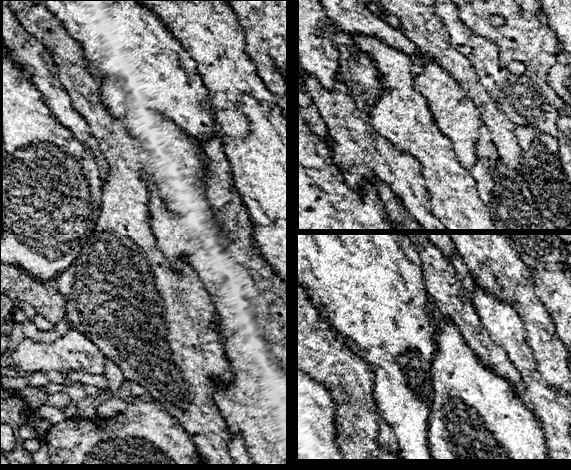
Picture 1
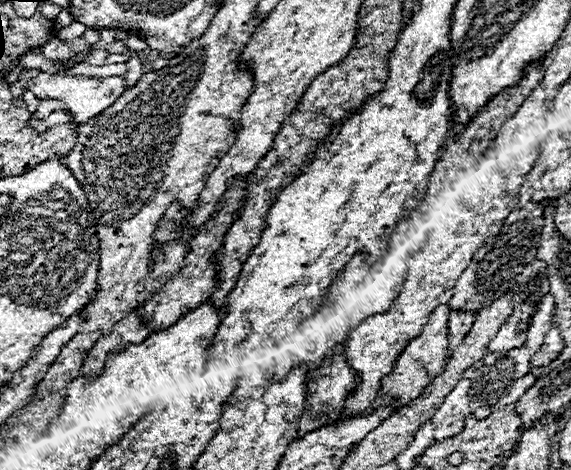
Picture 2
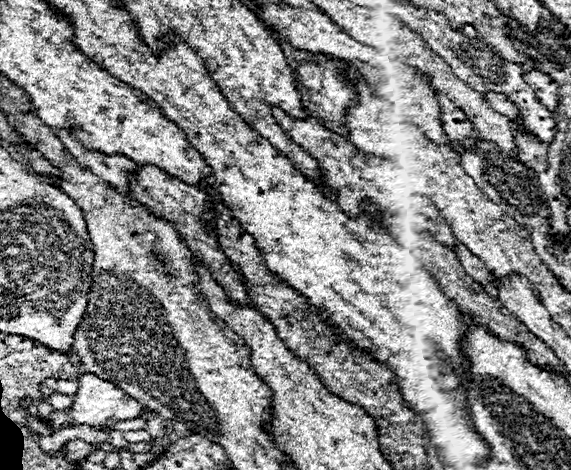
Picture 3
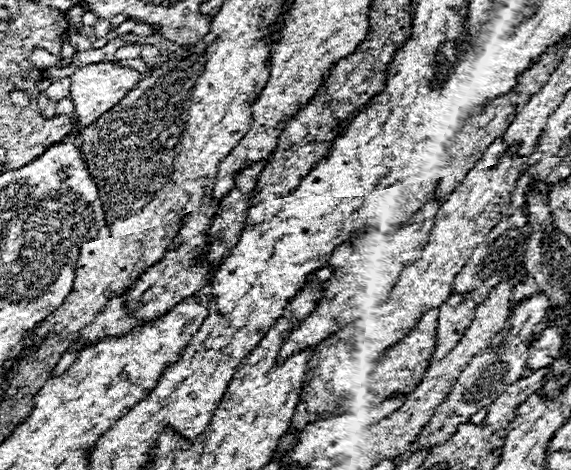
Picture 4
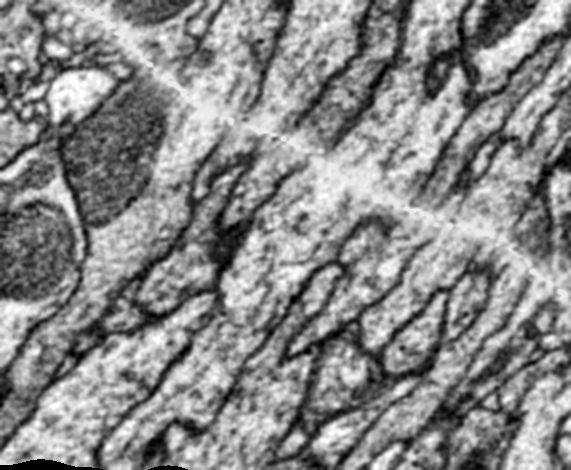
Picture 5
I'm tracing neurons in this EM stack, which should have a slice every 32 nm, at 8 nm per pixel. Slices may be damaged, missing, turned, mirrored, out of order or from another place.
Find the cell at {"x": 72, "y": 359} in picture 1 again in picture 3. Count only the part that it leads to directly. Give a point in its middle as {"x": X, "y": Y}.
{"x": 96, "y": 402}

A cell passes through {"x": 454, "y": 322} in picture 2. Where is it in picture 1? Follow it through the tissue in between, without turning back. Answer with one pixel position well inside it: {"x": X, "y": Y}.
{"x": 485, "y": 149}

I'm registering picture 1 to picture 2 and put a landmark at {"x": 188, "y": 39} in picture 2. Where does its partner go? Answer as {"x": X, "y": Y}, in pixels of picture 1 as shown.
{"x": 167, "y": 418}

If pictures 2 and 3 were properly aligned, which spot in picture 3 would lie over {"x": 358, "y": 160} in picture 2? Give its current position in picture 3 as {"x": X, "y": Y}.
{"x": 360, "y": 303}

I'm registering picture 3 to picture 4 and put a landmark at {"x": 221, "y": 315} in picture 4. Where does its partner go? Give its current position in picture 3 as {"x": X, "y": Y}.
{"x": 226, "y": 166}

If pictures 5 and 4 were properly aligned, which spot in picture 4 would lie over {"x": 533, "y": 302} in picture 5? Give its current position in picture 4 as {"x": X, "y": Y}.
{"x": 522, "y": 320}

